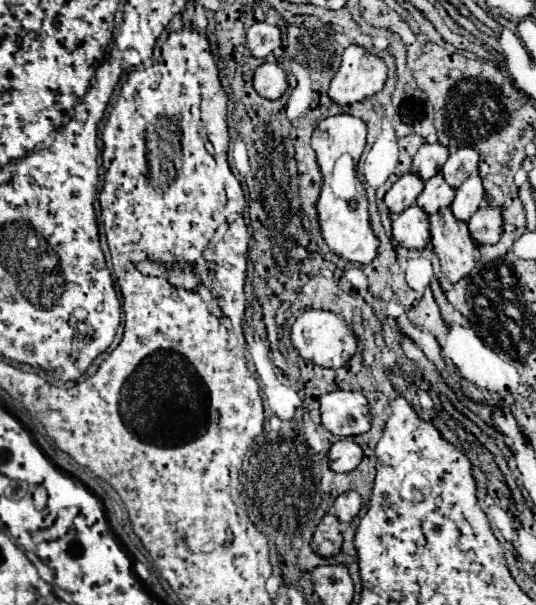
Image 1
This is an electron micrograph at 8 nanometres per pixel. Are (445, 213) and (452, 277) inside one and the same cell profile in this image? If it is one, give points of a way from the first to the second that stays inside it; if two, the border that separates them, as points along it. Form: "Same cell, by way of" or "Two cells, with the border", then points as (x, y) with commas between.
Same cell, by way of (451, 241), (455, 267)

